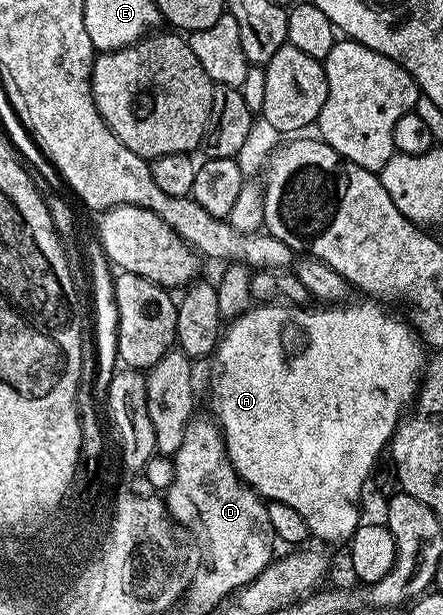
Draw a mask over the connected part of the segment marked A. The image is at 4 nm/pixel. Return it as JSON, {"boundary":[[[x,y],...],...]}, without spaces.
{"boundary":[[[365,297],[362,300],[362,303],[345,301],[340,305],[313,305],[317,307],[290,305],[285,301],[250,306],[249,310],[237,316],[224,328],[221,338],[217,341],[217,349],[211,356],[213,380],[209,383],[209,395],[213,398],[212,414],[215,416],[217,426],[221,428],[225,448],[237,476],[247,486],[253,488],[262,499],[291,505],[291,509],[295,509],[295,513],[299,513],[299,517],[307,521],[310,536],[318,535],[325,543],[344,544],[357,532],[359,526],[357,506],[361,503],[361,490],[364,489],[377,458],[384,451],[386,454],[393,434],[397,432],[397,425],[406,414],[407,408],[414,402],[427,362],[426,348],[423,346],[421,336],[404,318],[401,320],[397,315],[388,315],[381,308],[384,306],[372,298]]]}

